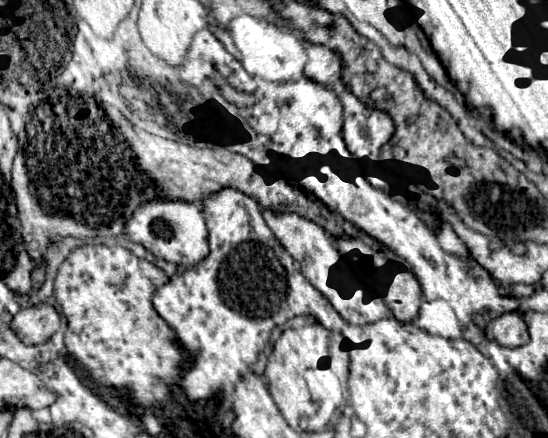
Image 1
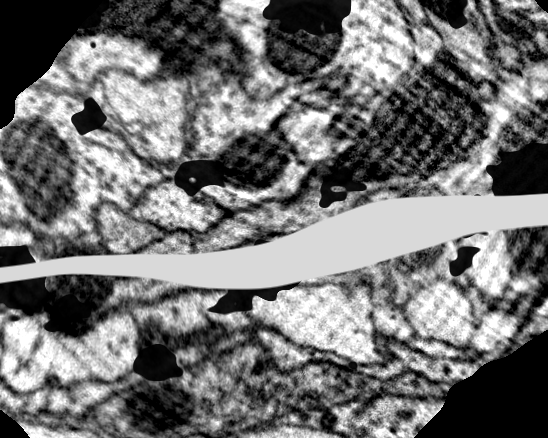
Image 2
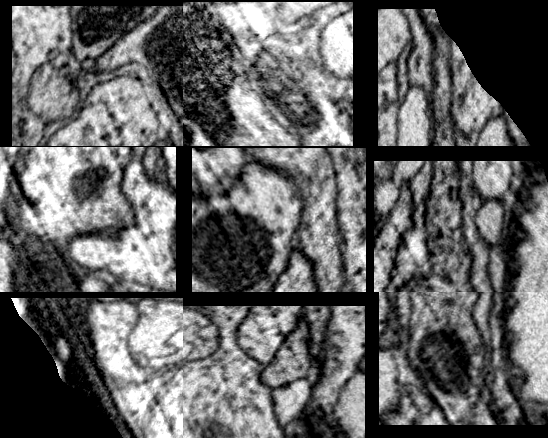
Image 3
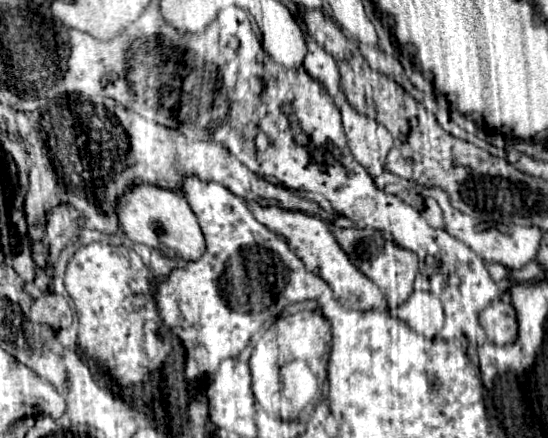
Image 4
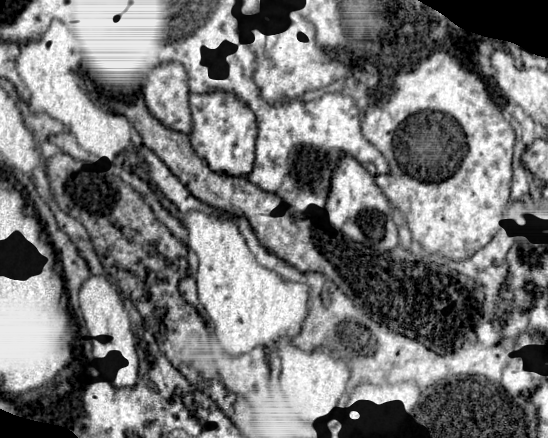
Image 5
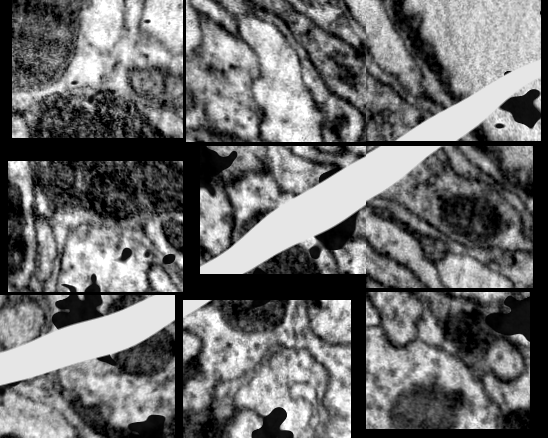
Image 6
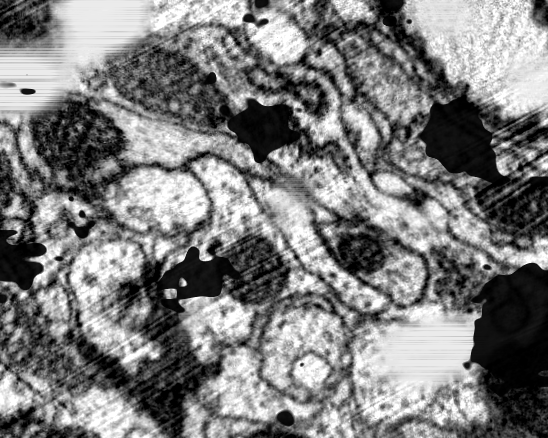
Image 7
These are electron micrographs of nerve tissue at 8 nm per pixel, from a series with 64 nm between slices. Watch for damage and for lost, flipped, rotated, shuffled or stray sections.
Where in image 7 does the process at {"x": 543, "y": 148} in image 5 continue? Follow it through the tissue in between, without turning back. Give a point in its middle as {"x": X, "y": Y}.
{"x": 54, "y": 301}

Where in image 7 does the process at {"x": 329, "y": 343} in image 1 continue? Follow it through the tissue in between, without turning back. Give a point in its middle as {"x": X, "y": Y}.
{"x": 308, "y": 328}

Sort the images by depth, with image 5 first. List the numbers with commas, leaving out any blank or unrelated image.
5, 2, 6, 3, 1, 4, 7

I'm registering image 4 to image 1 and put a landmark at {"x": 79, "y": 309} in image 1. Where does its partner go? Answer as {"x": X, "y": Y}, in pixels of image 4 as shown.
{"x": 87, "y": 305}

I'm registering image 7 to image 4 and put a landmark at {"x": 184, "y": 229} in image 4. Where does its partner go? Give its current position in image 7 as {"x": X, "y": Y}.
{"x": 196, "y": 214}

